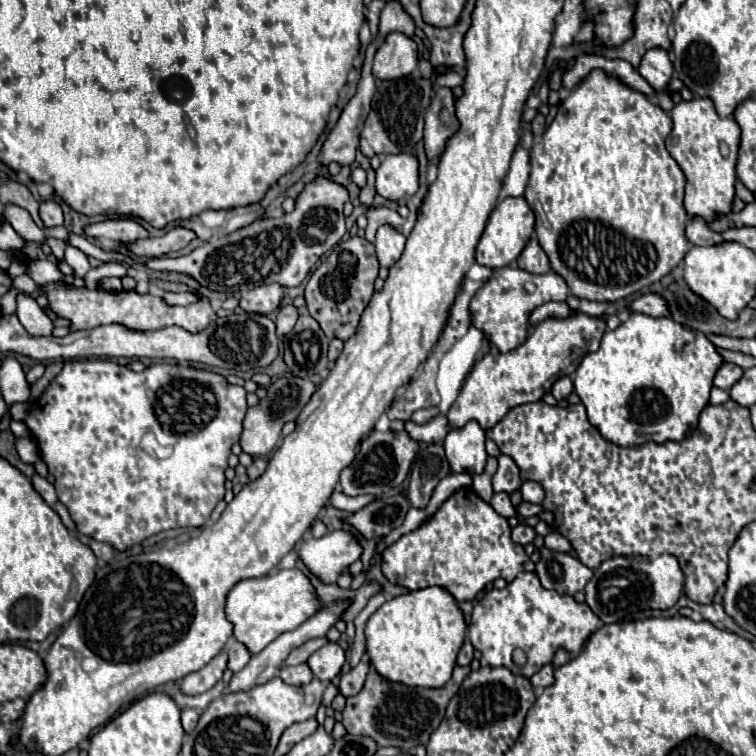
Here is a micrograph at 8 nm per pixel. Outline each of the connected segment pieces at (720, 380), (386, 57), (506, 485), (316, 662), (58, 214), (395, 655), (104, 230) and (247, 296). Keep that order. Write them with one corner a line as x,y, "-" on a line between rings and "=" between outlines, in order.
725,362
719,370
717,370
717,374
715,374
715,380
713,380
713,384
717,386
717,388
721,388
721,390
731,390
731,386
735,384
735,382
739,382
739,378
743,376
743,368
739,368
737,364
731,364
731,362
=
393,32
379,46
373,62
373,76
379,80
395,80
411,74
417,66
417,44
405,34
=
499,456
499,468
493,476
493,492
507,492
513,494
521,488
523,480
519,476
519,466
507,456
=
325,644
323,648
319,648
309,660
307,664
311,666
313,674
321,680
321,682
327,682
327,680
333,680
335,676
341,674
341,668
345,664
347,656
345,656
345,650
339,646
339,644
=
49,200
49,202
41,202
39,216
41,216
41,220
43,221
45,228
60,226
64,223
61,206
59,206
59,204
55,206
55,202
51,202
51,200
=
427,588
385,602
367,622
365,640
371,666
389,682
441,688
449,682
465,638
463,614
445,590
=
117,218
117,220
105,220
105,222
91,224
85,228
85,234
93,238
109,238
125,246
131,246
133,242
141,238
149,238
149,232
131,218
=
269,284
245,292
239,300
239,306
247,314
271,314
273,310
277,310
281,298
283,298
283,288

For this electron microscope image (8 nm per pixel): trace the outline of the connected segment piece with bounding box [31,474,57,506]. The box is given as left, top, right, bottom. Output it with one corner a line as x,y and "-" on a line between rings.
35,474
35,476
31,476
31,482
33,482
33,488
41,494
41,498
47,502
47,504
55,504
57,502
57,496
55,496
55,488
53,488
53,484
49,484
45,478
41,478
39,474

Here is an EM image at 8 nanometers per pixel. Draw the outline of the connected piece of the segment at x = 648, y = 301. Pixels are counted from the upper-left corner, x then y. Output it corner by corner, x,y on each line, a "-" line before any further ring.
659,294
639,296
635,302
629,304
629,310
631,312
643,312
643,314
653,316
653,318
669,318
671,316
667,300
663,296
659,296

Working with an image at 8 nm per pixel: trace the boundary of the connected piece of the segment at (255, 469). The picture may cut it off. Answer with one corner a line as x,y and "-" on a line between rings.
263,456
255,458
253,464
247,468
247,476
249,476
249,480
259,478
259,476
265,472
265,468
267,468
267,458
263,458

